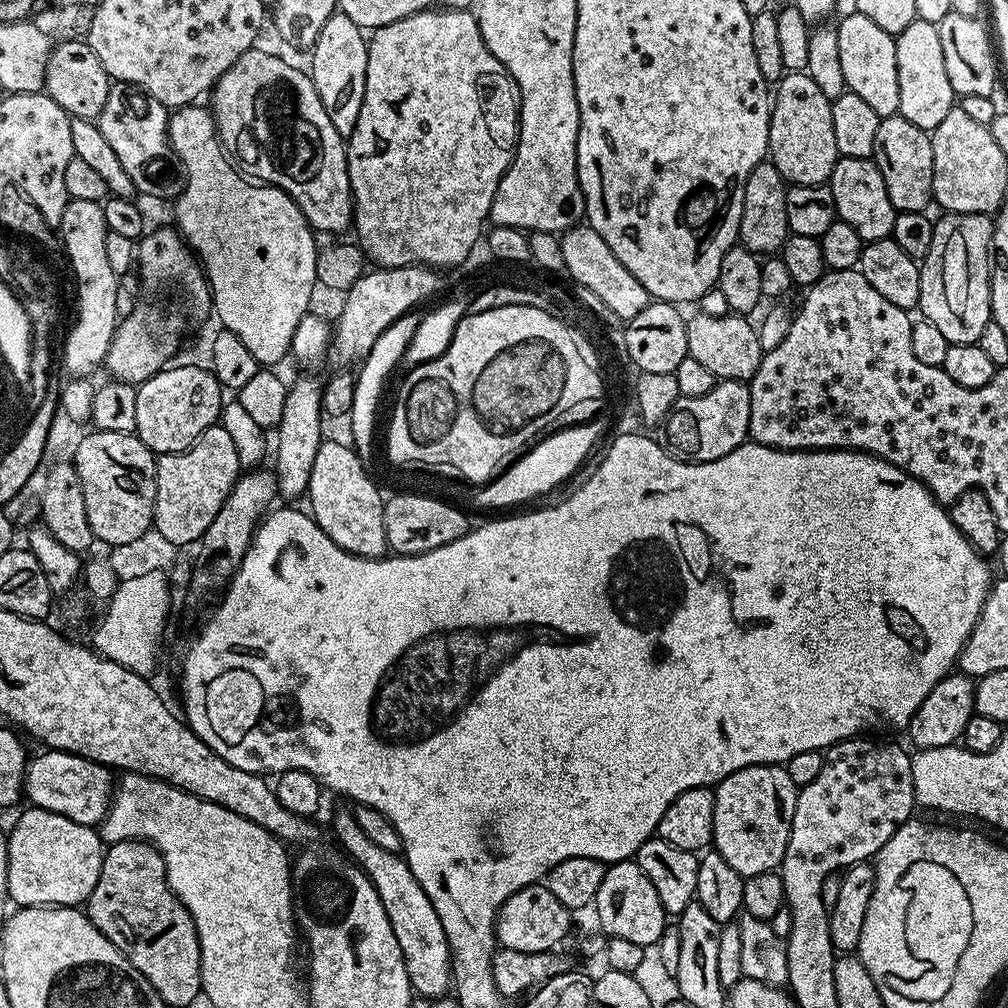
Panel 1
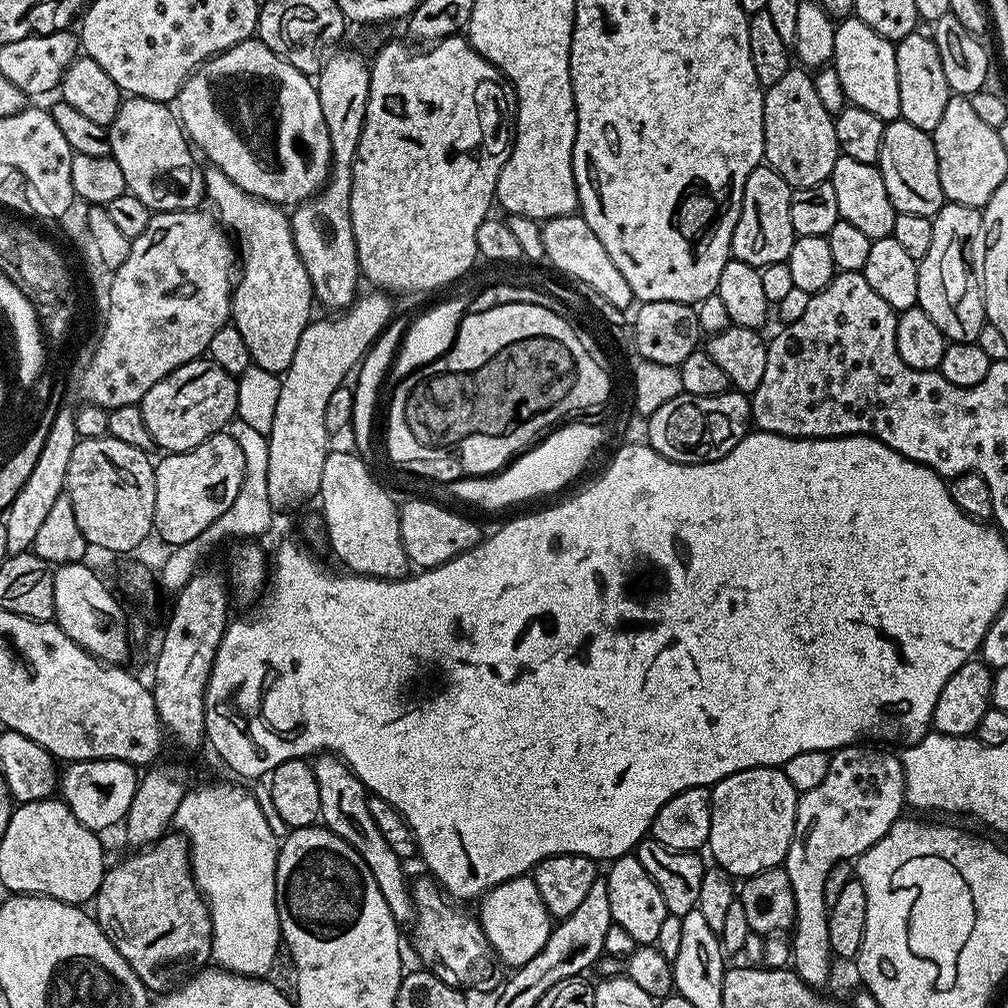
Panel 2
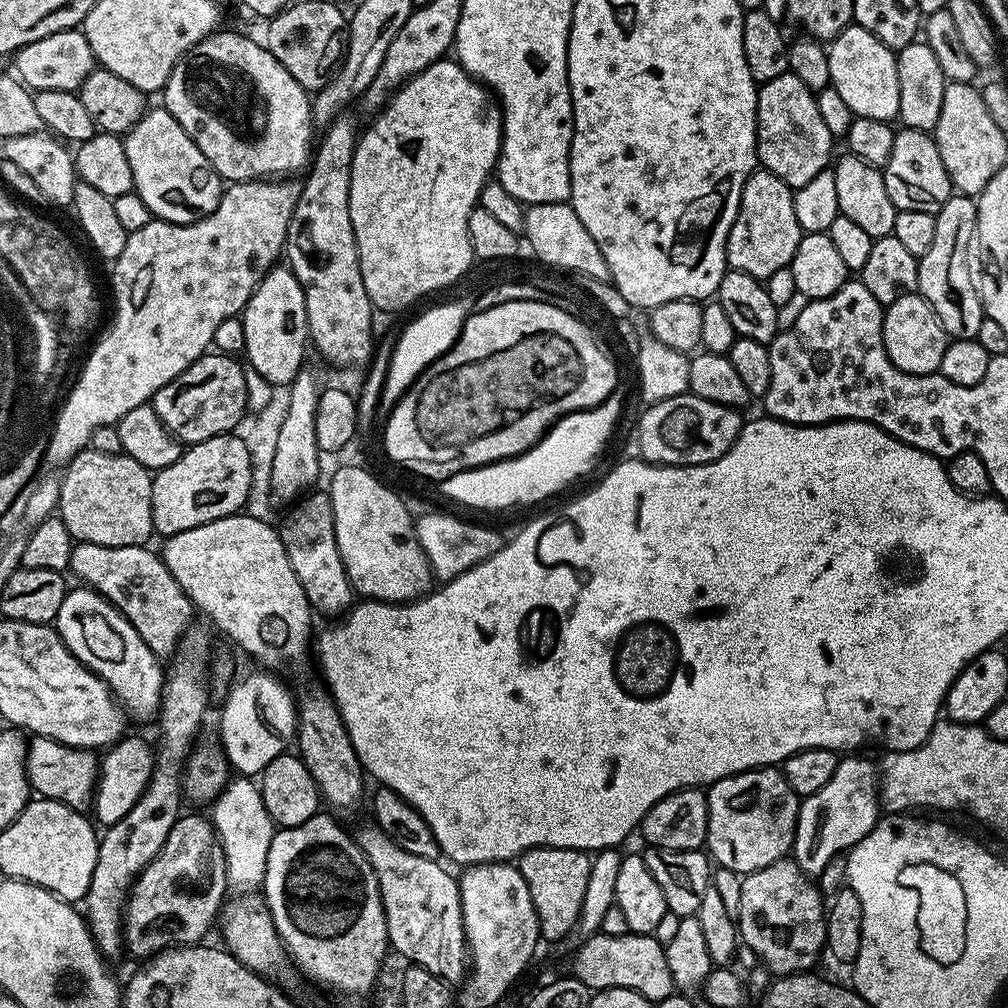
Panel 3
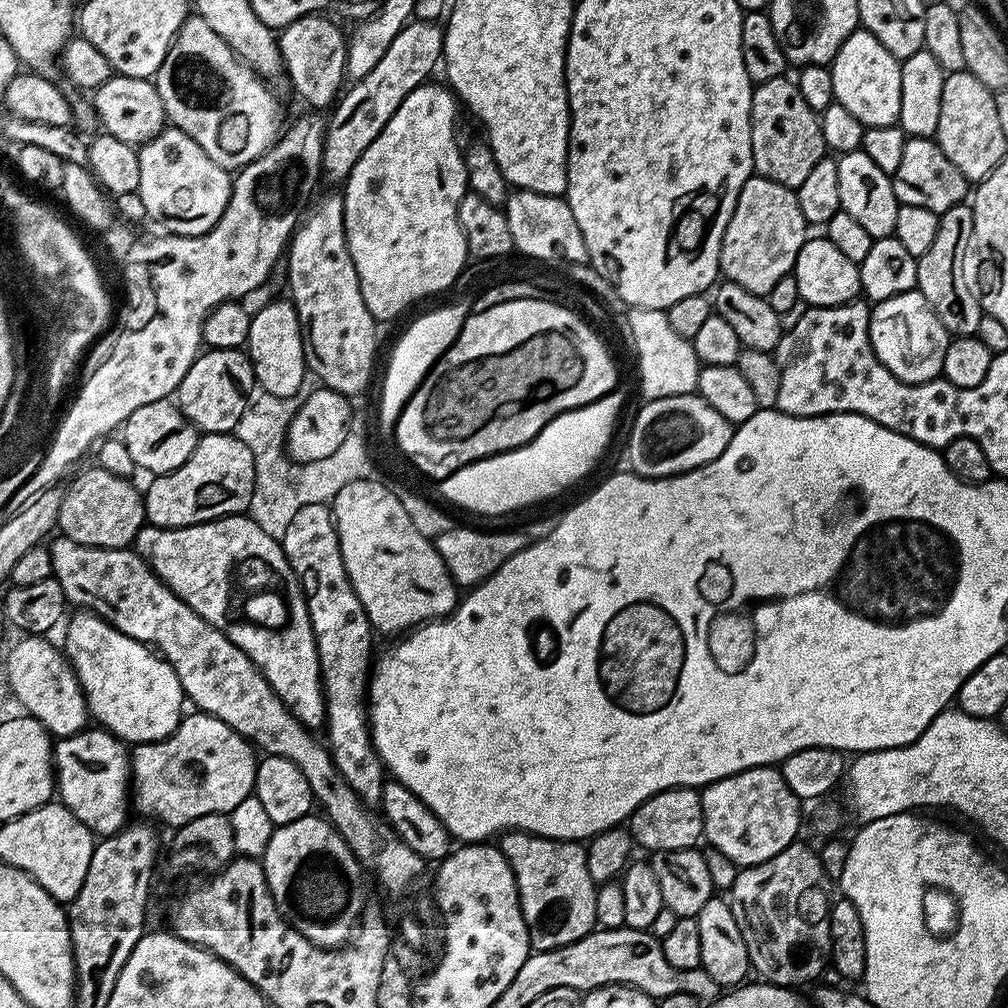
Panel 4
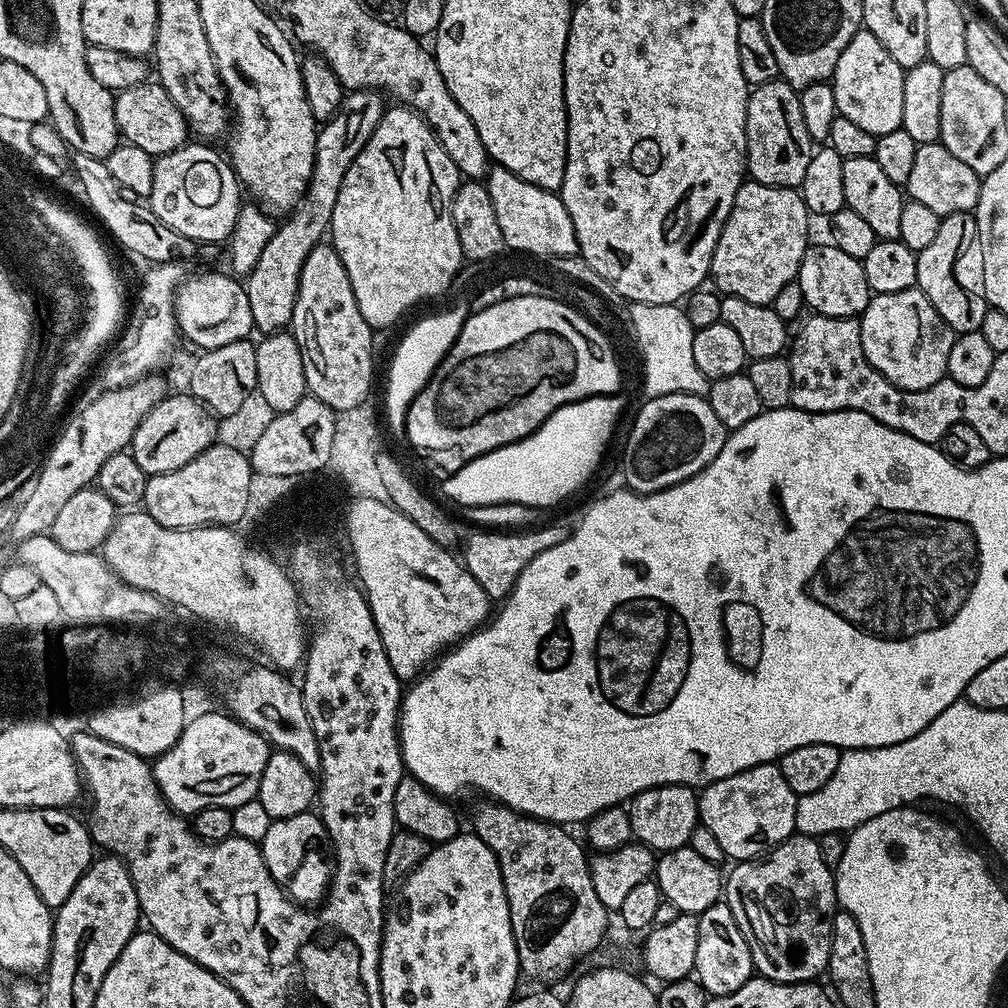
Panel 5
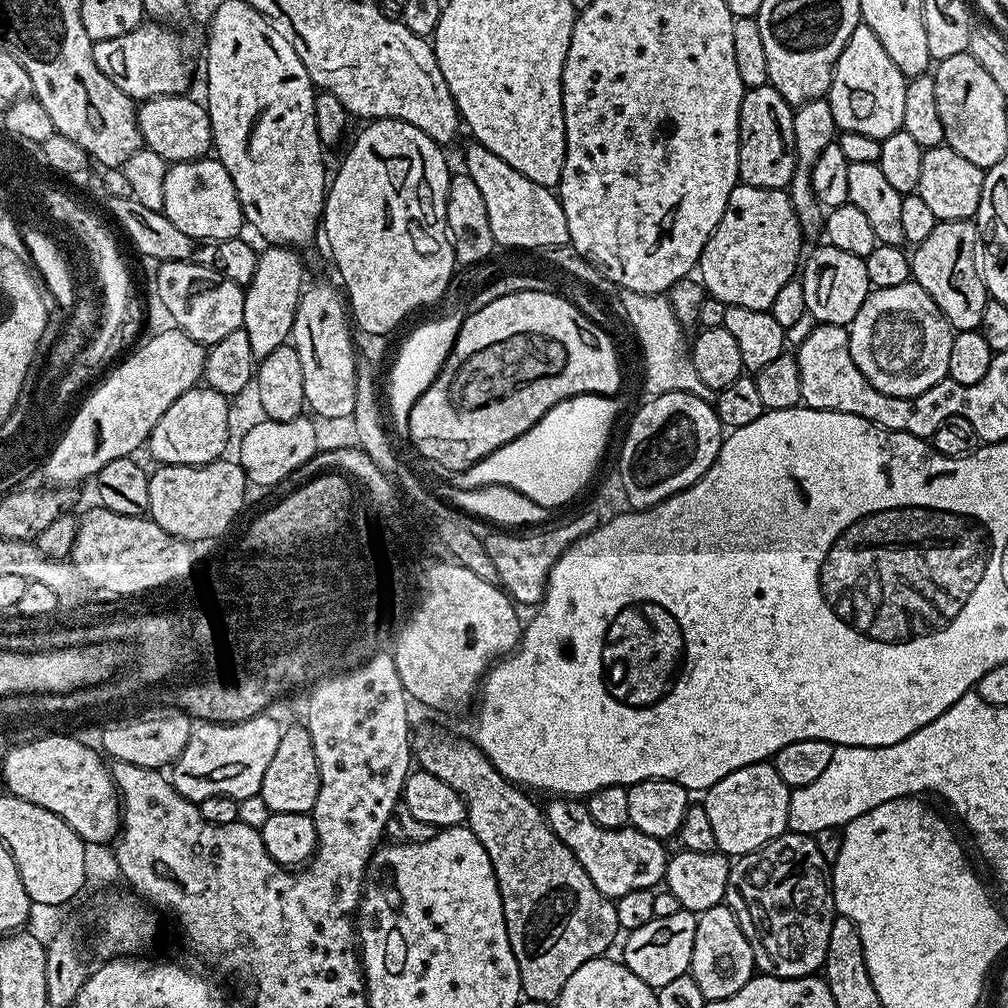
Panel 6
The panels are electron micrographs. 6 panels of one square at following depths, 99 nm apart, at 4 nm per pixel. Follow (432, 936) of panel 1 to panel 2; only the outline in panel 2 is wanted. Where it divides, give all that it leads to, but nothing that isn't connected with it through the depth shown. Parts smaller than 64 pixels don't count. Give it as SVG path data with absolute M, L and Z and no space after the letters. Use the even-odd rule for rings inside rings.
M335 754L317 755L312 769L318 782L318 806L323 827L338 834L338 838L342 838L342 842L346 842L360 855L362 862L370 866L370 874L374 874L374 882L378 882L378 890L382 890L382 898L386 898L386 906L390 906L390 914L394 914L396 921L411 921L414 909L410 880L404 877L406 864L398 854L394 854L394 850L390 850L386 838L382 838L382 830L374 826L374 818L370 818L368 789Z

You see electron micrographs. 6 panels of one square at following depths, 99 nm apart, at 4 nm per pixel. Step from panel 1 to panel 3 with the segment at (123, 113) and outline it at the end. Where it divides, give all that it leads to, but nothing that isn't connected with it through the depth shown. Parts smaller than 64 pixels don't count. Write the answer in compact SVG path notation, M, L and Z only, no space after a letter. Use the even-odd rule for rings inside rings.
M162 106L149 107L129 132L123 133L126 146L126 159L130 162L130 174L134 174L133 189L142 202L149 208L151 215L157 220L165 220L171 224L193 224L206 218L220 204L222 177L210 166L206 154L198 150L198 146L178 126L178 122Z

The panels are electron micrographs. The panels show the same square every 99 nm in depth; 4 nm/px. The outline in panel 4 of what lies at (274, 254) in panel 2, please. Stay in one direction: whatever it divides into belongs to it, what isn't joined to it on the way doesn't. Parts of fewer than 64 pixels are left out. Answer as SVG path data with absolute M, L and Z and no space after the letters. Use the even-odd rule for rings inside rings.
M291 299L272 300L251 313L248 322L248 361L256 375L256 384L276 398L299 397L299 388L306 371L304 343L300 333L300 319Z

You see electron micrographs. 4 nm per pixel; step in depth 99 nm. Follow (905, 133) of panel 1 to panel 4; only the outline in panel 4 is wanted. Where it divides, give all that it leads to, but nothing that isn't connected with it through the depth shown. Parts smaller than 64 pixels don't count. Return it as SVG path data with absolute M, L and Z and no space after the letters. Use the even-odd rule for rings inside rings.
M926 136L905 139L902 162L892 175L892 185L894 194L901 204L926 206L926 210L938 213L950 210L956 204L965 203L970 192L970 182L962 174L962 170L958 170L958 166L954 166L954 162L950 162L950 158L942 154L935 139Z

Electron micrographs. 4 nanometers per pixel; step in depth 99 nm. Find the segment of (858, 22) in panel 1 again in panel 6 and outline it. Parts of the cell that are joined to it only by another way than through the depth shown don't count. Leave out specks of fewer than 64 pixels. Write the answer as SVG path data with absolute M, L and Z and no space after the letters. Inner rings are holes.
M862 22L854 34L850 34L850 42L846 42L842 54L836 59L832 79L834 86L828 89L826 99L840 132L870 134L870 138L882 141L903 129L906 77L894 62L890 62L890 54L882 50L882 42L878 42L878 34L874 34L870 26Z

